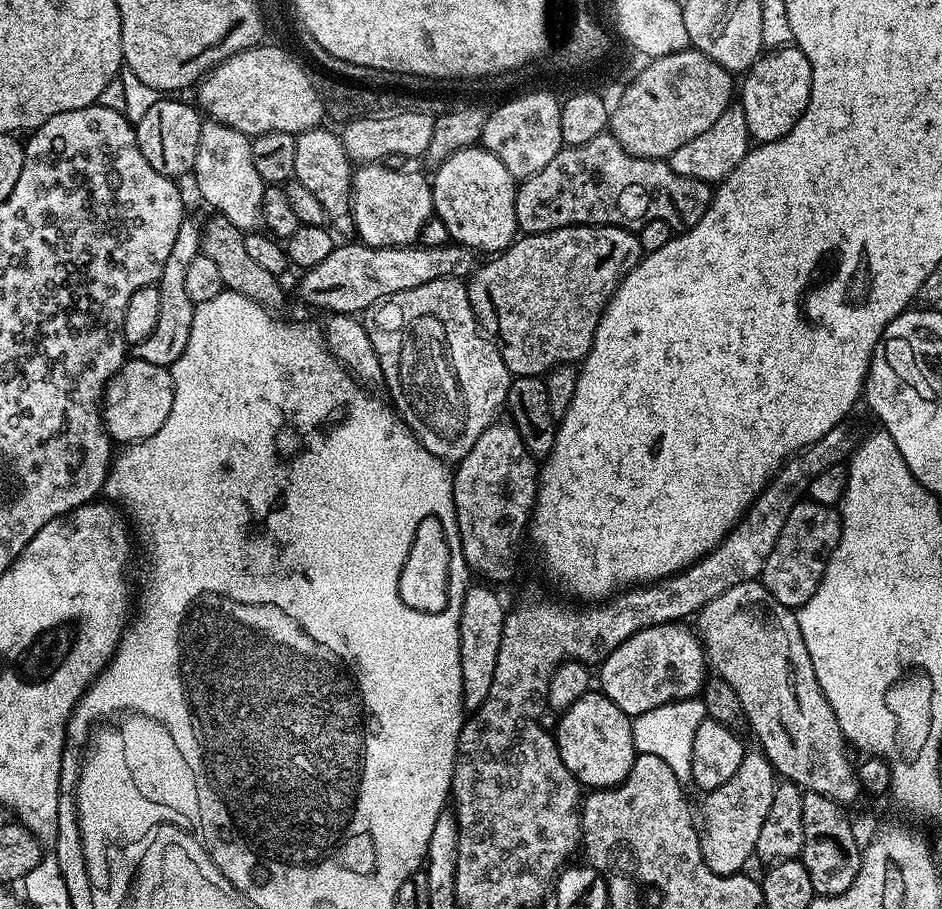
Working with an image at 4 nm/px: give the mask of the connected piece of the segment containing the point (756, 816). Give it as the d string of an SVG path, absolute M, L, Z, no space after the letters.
M740 777L727 780L712 792L703 797L704 805L698 808L698 837L700 853L719 876L735 876L741 871L740 867L756 852L758 830L762 830L764 812L756 809L758 798L751 790L746 790Z

